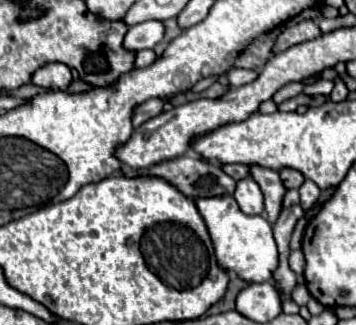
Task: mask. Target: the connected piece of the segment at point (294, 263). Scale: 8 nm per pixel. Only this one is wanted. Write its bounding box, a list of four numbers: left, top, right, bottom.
[288,250,304,274]

